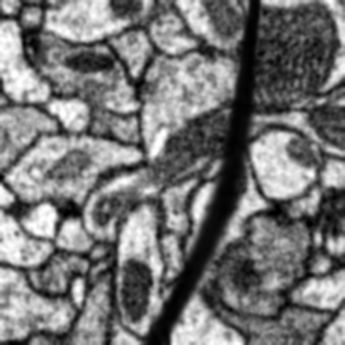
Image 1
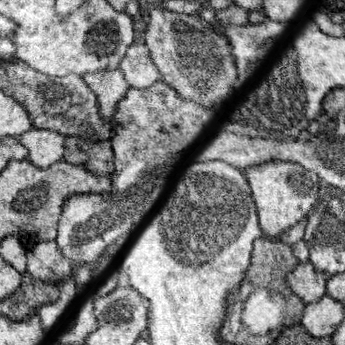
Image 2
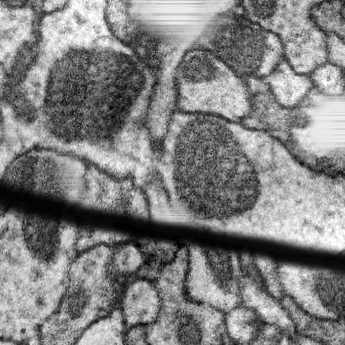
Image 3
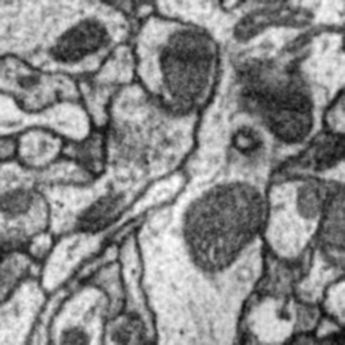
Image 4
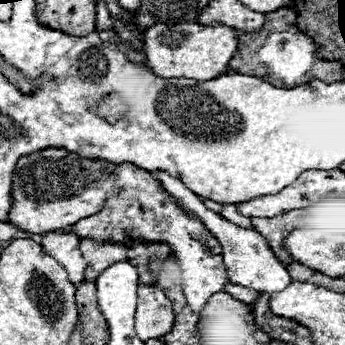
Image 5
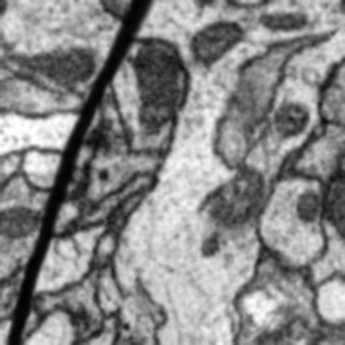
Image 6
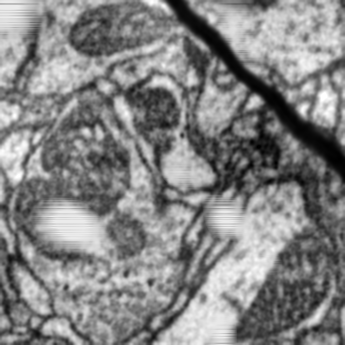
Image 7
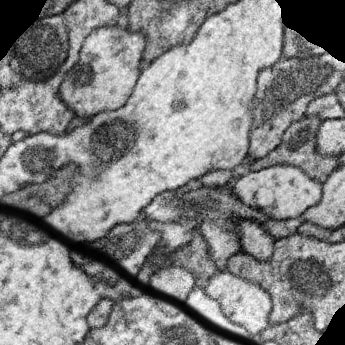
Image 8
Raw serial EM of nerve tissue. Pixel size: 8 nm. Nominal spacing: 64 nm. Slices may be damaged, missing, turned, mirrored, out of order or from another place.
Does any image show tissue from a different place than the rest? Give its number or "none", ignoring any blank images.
7

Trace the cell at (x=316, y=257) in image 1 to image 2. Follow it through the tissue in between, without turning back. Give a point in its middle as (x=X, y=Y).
(x=306, y=283)

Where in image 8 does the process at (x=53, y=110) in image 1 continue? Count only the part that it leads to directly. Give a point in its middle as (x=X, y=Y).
(x=247, y=304)

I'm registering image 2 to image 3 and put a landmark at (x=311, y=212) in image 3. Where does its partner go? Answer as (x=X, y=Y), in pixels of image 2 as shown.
(x=188, y=323)

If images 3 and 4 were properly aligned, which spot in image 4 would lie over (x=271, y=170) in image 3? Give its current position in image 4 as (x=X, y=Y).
(x=229, y=283)

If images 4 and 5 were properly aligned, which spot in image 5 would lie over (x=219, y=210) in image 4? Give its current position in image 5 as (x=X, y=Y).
(x=185, y=125)

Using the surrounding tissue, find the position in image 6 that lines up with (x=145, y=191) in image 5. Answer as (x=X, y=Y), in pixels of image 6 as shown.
(x=137, y=167)

